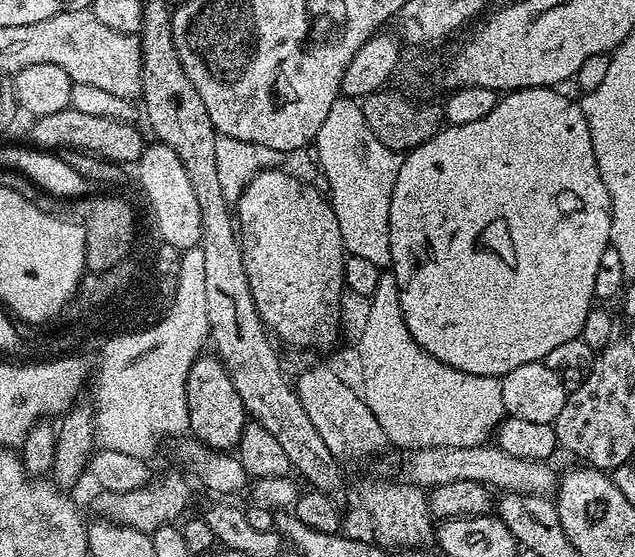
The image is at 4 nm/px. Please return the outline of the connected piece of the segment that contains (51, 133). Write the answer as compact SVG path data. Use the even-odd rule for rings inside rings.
M71 108L62 112L50 112L50 116L37 118L31 124L31 145L42 151L87 150L89 154L107 158L111 162L136 164L139 163L140 153L146 145L146 139L135 130L137 127L131 122L119 122L104 116L89 116L86 112Z

